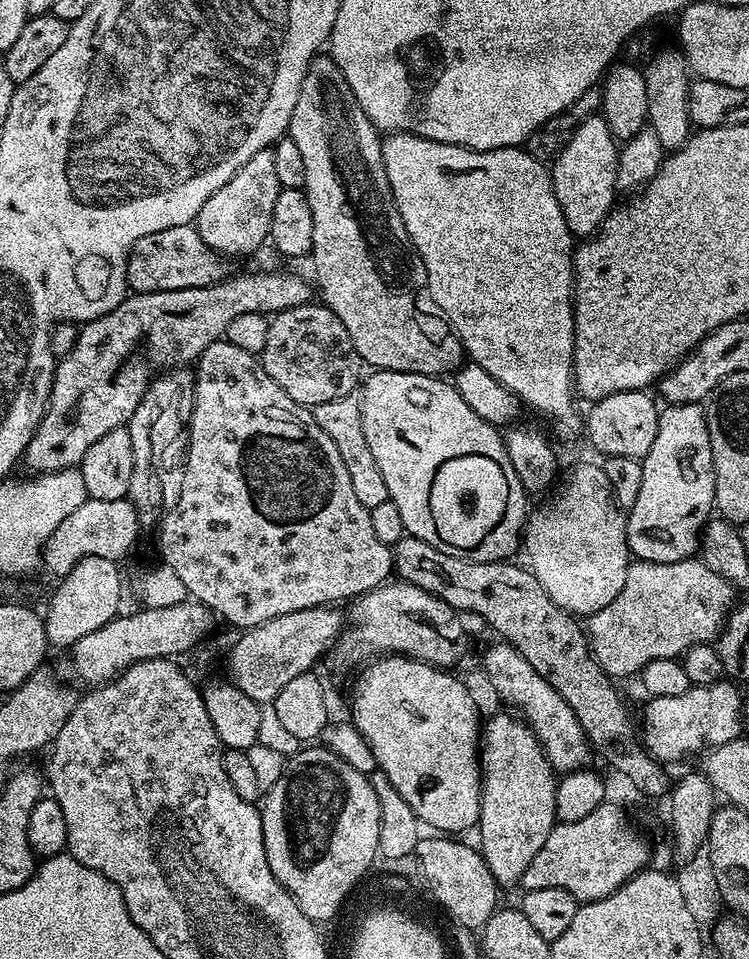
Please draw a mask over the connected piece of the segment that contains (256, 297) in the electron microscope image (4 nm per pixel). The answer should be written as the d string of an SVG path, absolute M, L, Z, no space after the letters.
M244 272L241 276L229 275L217 284L205 288L132 292L125 296L114 310L102 314L97 320L87 321L80 328L74 350L59 357L56 373L52 375L48 404L36 426L36 433L26 446L23 463L28 463L32 467L31 471L36 474L77 467L86 450L94 446L94 442L98 442L102 434L110 434L110 430L127 425L157 370L172 370L175 369L172 368L175 364L191 365L199 360L206 346L221 339L226 326L230 326L230 322L234 322L234 318L239 318L242 314L275 314L309 303L313 299L314 288L309 281L308 284L292 272Z

